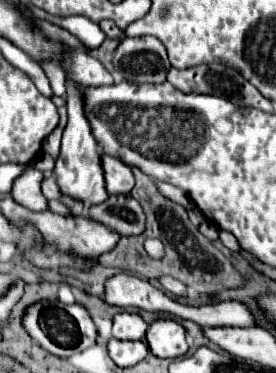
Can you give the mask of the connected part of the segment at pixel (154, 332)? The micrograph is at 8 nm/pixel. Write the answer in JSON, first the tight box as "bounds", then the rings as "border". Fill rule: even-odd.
{"bounds":[147,319,187,357],"border":[[[155,319],[147,329],[147,343],[157,357],[183,357],[187,353],[185,327],[177,319]]]}

